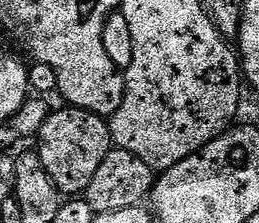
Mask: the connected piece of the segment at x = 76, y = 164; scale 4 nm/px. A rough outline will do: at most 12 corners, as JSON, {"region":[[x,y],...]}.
{"region":[[62,107],[37,133],[39,167],[82,185],[109,144],[108,121]]}

